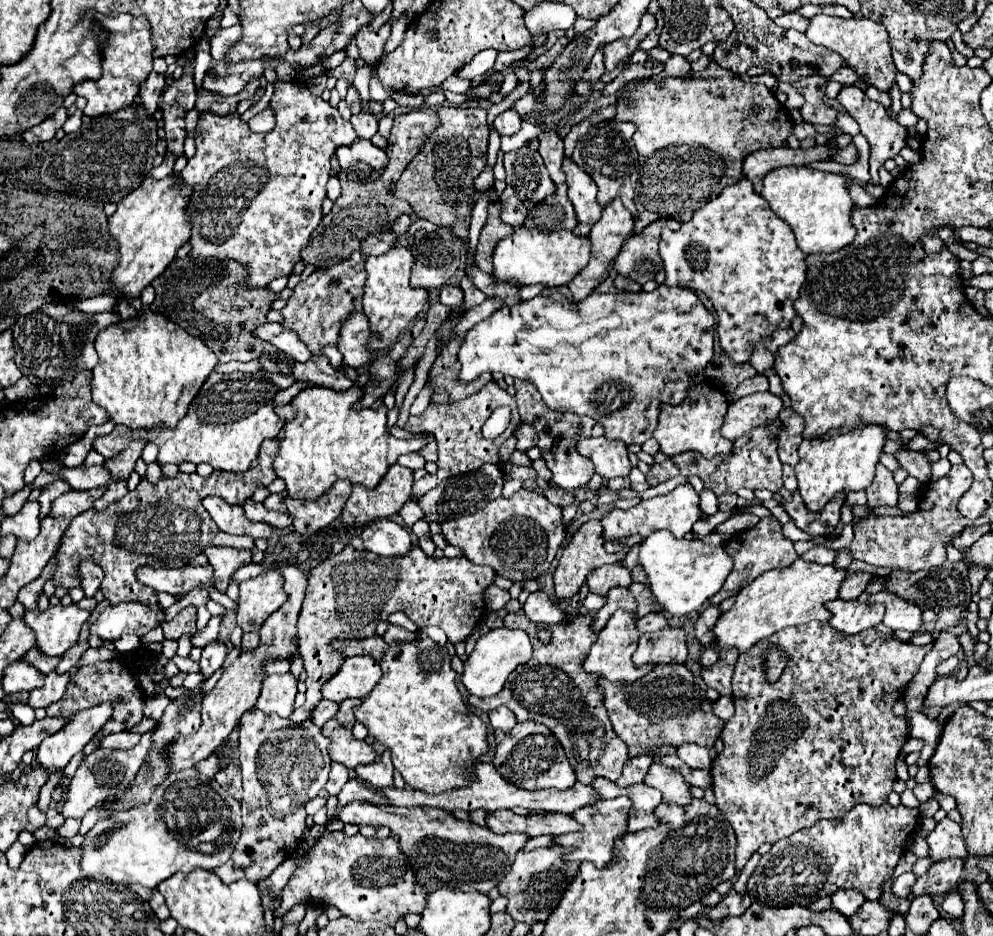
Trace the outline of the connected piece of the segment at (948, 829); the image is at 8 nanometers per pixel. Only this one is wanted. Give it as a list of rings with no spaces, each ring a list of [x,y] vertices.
[[[943,818],[935,830],[929,834],[927,844],[931,848],[931,860],[947,858],[967,858],[967,846],[961,834],[961,826],[949,818]]]

